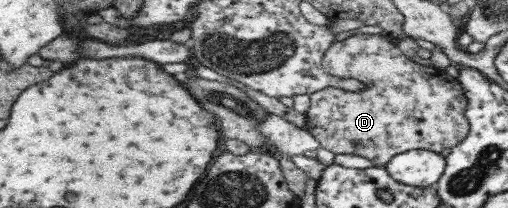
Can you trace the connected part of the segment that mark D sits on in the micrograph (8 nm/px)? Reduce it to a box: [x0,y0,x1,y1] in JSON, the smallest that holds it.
[305,34,469,167]

